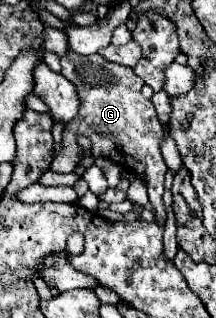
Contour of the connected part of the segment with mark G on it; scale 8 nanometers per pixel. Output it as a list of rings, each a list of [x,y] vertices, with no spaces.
[[[67,51],[67,55],[61,59],[61,75],[69,79],[79,97],[79,115],[67,123],[67,129],[63,131],[63,145],[61,151],[55,155],[51,171],[55,173],[67,173],[69,159],[73,159],[73,141],[75,133],[87,135],[93,141],[93,155],[105,155],[107,159],[113,159],[115,163],[121,163],[125,169],[133,171],[137,177],[141,177],[147,183],[149,201],[155,208],[155,220],[164,224],[166,211],[163,204],[163,177],[167,171],[167,165],[159,151],[159,141],[165,135],[165,129],[161,127],[155,107],[149,99],[141,95],[141,79],[133,73],[131,67],[117,67],[117,63],[109,63],[105,59],[99,59],[99,53],[83,57],[73,51]]]

